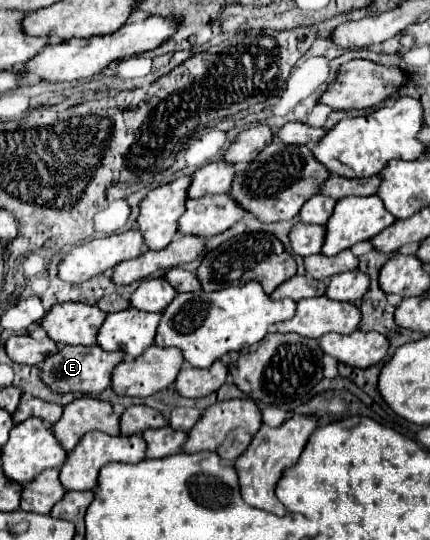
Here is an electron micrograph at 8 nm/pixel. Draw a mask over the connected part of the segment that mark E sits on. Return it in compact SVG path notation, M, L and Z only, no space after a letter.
M62 346L40 364L40 380L58 394L100 394L110 386L110 372L124 360L120 352L104 352L98 346Z

